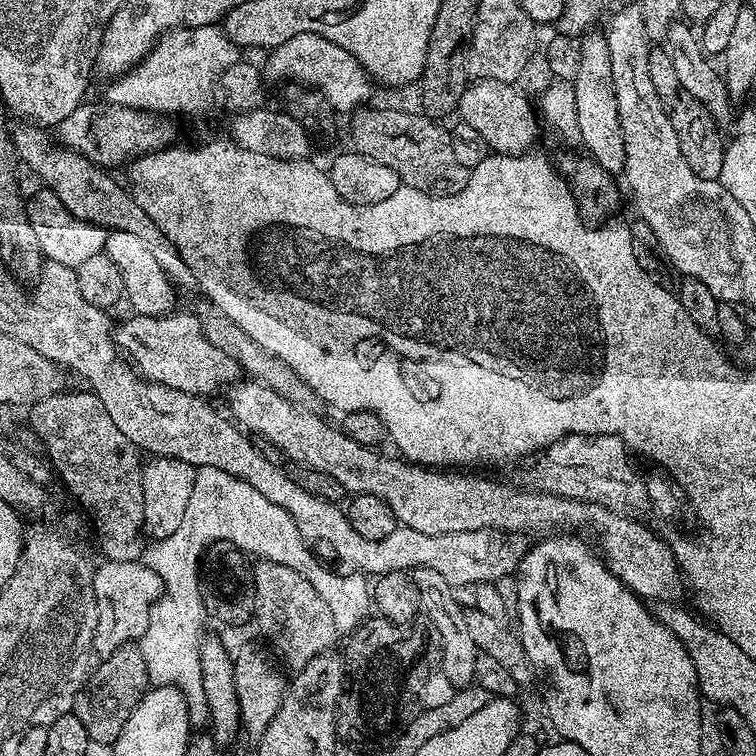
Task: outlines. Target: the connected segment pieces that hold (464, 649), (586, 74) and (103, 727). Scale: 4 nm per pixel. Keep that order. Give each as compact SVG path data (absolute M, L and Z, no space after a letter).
M413 568L410 575L414 582L420 587L420 607L427 623L431 624L436 639L440 641L440 658L438 670L450 678L450 682L455 688L467 688L474 681L474 662L478 662L481 650L470 635L470 629L466 627L465 609L460 608L456 601L453 585L438 574L438 570L429 568Z
M589 30L579 37L582 46L582 62L578 65L578 74L575 80L571 81L574 89L574 102L576 103L576 113L578 114L578 130L580 131L579 143L584 143L584 148L589 152L591 159L599 167L609 174L620 174L624 171L626 162L626 146L622 138L622 126L618 118L618 94L614 90L614 78L610 70L610 46L607 35L603 31Z
M139 643L123 644L118 646L118 650L114 650L114 654L103 657L93 667L88 683L78 694L74 709L82 726L86 726L89 741L93 745L115 744L118 734L122 734L122 726L126 726L130 714L136 709L138 702L144 697L149 687L146 662Z

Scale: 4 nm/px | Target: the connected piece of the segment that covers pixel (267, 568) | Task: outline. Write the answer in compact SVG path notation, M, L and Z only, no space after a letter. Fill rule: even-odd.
M261 559L253 563L252 573L256 591L255 623L260 623L260 632L265 637L260 636L278 650L284 660L302 666L333 647L332 643L338 639L334 614L330 614L330 606L322 602L322 594L310 586L305 576L290 566L282 566L282 562Z

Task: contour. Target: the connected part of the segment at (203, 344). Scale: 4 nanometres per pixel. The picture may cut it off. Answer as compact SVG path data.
M179 312L167 316L133 315L132 320L115 329L114 343L117 349L130 358L143 379L189 392L191 396L208 398L215 388L223 389L237 383L242 376L240 361L228 356L204 337L199 315L196 317L188 312Z

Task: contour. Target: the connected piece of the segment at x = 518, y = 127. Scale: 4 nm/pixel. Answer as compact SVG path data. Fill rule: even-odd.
M476 80L469 83L468 89L464 91L460 99L459 119L463 123L474 126L474 130L482 134L485 145L493 153L519 156L535 145L532 143L535 142L540 128L542 129L533 101L531 104L526 98L528 96L519 87L517 88L512 84L497 80Z

